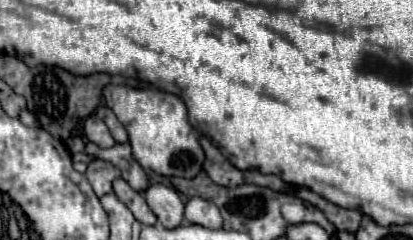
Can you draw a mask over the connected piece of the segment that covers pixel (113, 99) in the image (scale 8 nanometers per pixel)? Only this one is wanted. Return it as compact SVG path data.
M106 85L104 87L106 105L116 113L120 123L126 127L130 135L132 155L144 167L152 169L160 175L178 175L192 179L200 173L204 153L198 143L198 135L194 135L192 125L186 117L186 105L180 97L158 91L158 89L130 89L126 85Z

